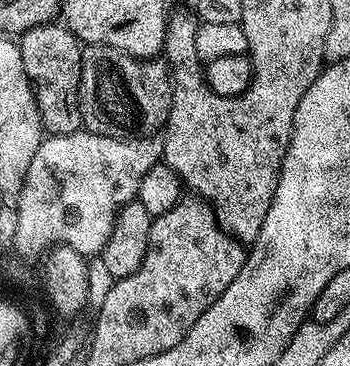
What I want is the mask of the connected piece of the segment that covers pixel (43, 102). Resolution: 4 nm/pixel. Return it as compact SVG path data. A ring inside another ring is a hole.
M57 21L40 23L19 37L23 69L33 89L41 126L49 135L66 135L82 130L81 110L77 104L81 80L82 44L68 27Z

